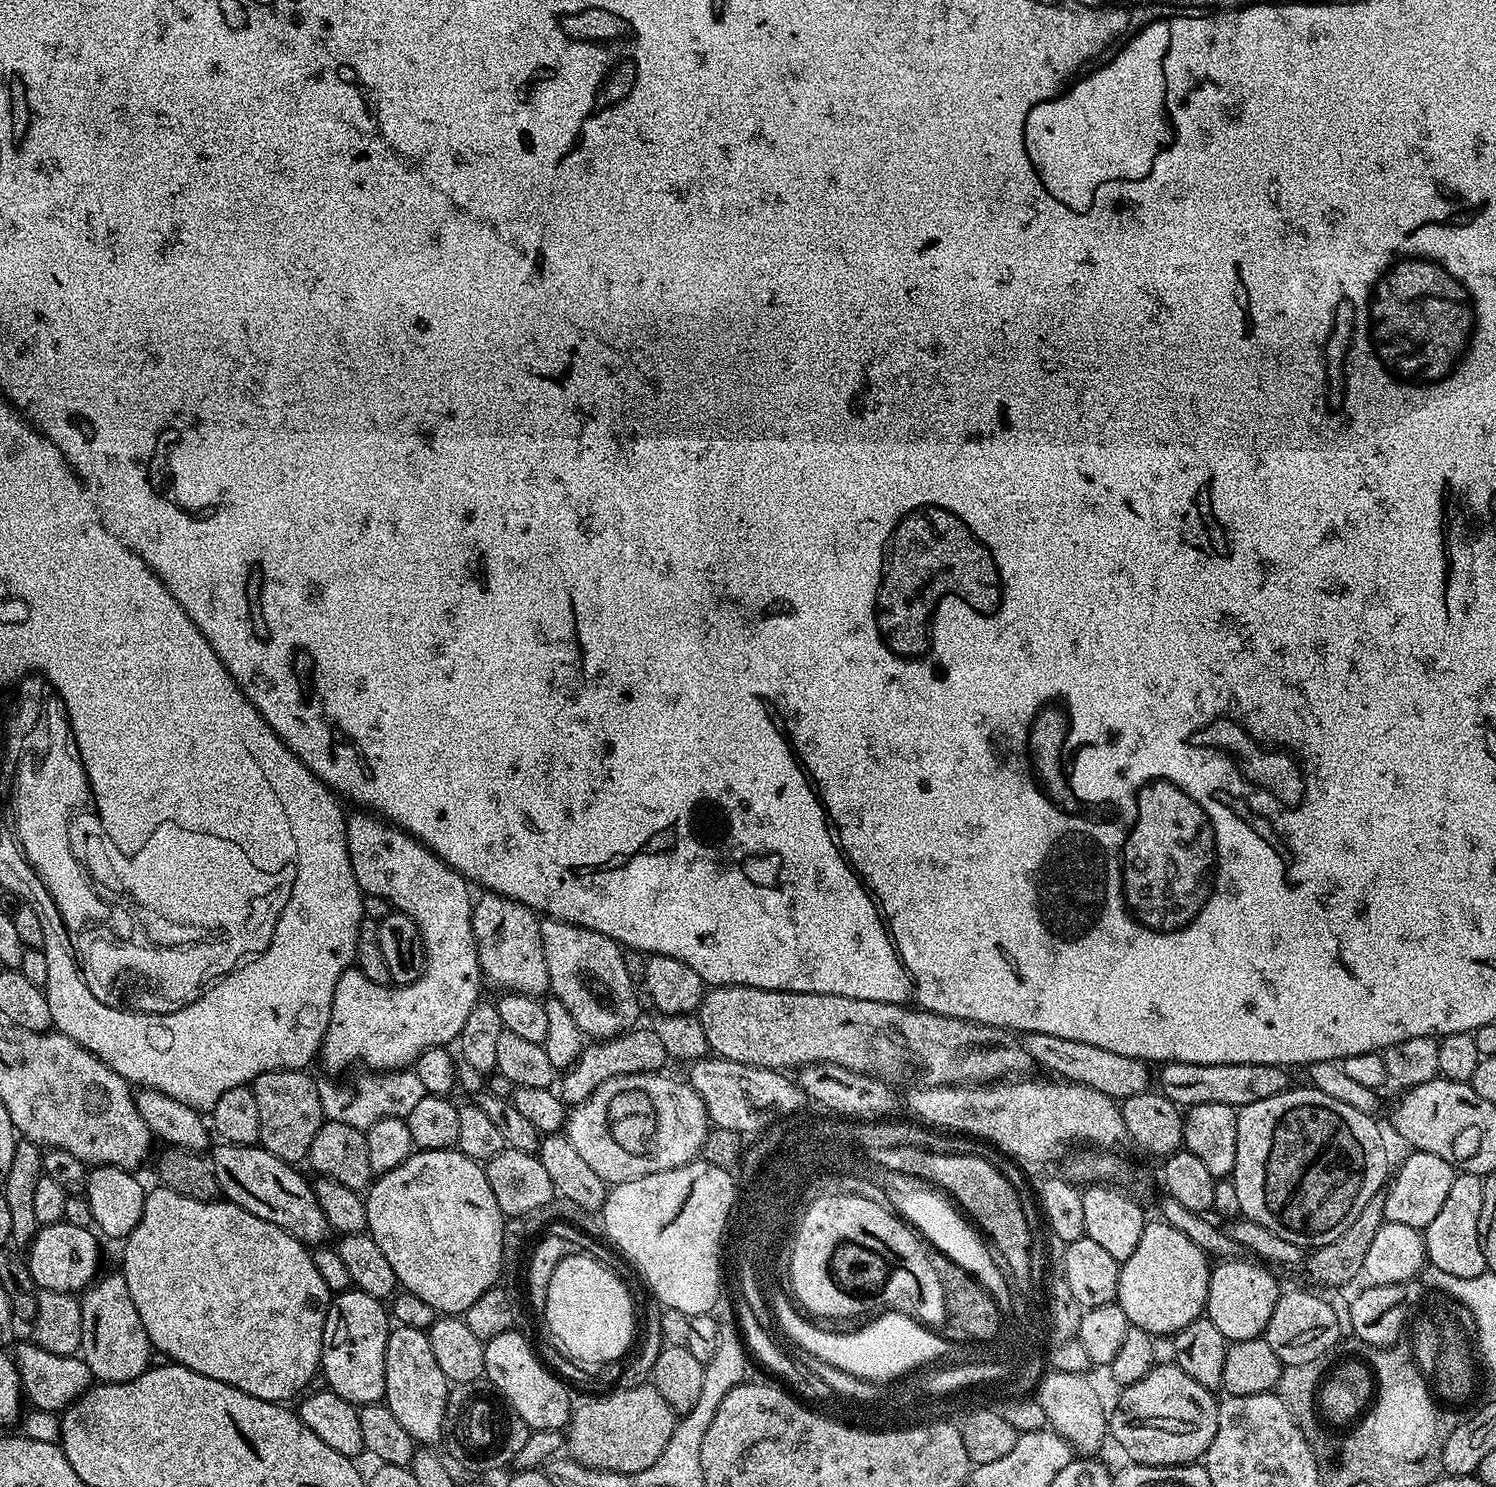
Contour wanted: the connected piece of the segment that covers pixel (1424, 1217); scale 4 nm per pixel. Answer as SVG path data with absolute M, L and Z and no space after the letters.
M1409 1151L1409 1156L1400 1164L1400 1169L1395 1169L1390 1180L1390 1187L1383 1197L1384 1219L1390 1224L1401 1224L1411 1228L1425 1229L1438 1210L1442 1210L1442 1202L1446 1202L1446 1194L1450 1194L1450 1186L1458 1175L1457 1169L1448 1164L1438 1154L1433 1152Z

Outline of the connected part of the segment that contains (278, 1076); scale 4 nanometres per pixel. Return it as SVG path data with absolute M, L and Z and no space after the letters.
M275 1068L258 1074L250 1085L258 1098L258 1118L262 1118L259 1147L293 1166L307 1161L310 1146L314 1146L314 1138L326 1122L317 1081L308 1074L294 1068Z

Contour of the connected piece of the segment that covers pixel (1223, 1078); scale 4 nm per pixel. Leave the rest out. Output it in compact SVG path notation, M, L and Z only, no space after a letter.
M1169 1060L1161 1063L1159 1068L1159 1091L1181 1106L1228 1104L1231 1108L1239 1110L1250 1106L1250 1102L1274 1098L1274 1094L1285 1091L1290 1084L1289 1069L1278 1064L1195 1064Z

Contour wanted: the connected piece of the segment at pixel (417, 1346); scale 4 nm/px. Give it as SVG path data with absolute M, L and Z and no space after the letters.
M405 1324L393 1327L386 1342L386 1390L384 1400L389 1410L402 1422L402 1426L412 1435L413 1440L424 1446L434 1442L446 1432L448 1415L448 1394L450 1382L434 1358L434 1350L428 1341L428 1333L423 1328L411 1328Z

